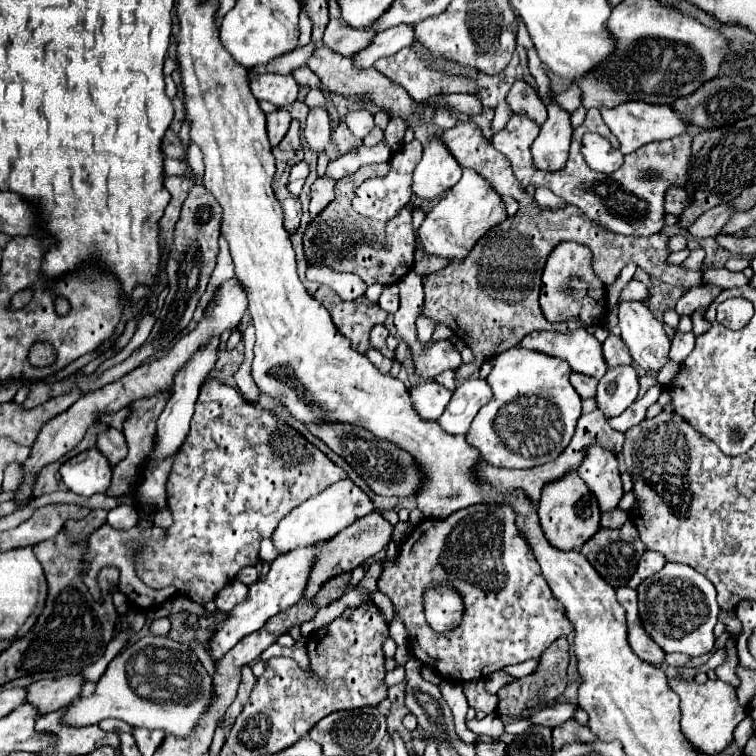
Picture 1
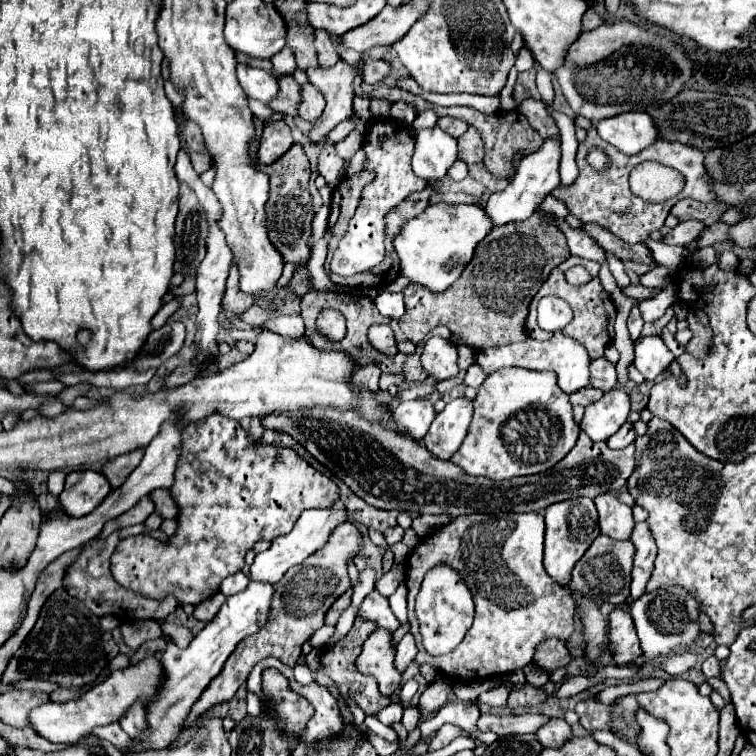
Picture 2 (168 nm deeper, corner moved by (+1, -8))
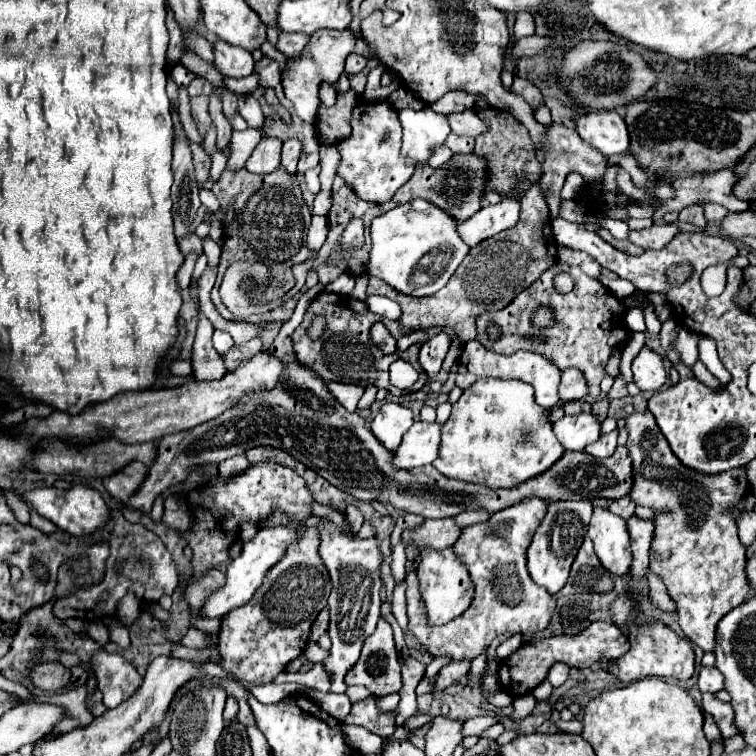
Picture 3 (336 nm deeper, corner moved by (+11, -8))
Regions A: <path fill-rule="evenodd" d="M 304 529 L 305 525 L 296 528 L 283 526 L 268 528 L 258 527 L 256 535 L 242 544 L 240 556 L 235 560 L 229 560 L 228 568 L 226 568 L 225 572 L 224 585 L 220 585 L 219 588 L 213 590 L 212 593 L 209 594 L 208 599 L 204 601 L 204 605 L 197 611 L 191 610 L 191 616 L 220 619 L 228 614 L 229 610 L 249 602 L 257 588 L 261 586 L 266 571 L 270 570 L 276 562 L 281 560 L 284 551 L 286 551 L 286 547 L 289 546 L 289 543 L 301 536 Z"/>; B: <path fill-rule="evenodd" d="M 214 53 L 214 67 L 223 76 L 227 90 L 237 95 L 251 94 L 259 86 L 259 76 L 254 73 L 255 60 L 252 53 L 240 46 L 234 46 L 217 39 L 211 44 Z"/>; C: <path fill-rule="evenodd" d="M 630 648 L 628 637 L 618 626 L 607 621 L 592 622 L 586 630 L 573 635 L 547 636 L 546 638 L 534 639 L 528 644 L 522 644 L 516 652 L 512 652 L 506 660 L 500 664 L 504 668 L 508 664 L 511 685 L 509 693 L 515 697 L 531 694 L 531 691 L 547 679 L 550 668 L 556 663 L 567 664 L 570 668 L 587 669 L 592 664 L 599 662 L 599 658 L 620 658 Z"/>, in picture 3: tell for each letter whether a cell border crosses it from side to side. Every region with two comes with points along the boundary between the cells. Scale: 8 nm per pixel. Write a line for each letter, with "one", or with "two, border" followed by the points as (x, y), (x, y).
A: one
B: two, border (253, 73), (241, 78), (225, 77)
C: one

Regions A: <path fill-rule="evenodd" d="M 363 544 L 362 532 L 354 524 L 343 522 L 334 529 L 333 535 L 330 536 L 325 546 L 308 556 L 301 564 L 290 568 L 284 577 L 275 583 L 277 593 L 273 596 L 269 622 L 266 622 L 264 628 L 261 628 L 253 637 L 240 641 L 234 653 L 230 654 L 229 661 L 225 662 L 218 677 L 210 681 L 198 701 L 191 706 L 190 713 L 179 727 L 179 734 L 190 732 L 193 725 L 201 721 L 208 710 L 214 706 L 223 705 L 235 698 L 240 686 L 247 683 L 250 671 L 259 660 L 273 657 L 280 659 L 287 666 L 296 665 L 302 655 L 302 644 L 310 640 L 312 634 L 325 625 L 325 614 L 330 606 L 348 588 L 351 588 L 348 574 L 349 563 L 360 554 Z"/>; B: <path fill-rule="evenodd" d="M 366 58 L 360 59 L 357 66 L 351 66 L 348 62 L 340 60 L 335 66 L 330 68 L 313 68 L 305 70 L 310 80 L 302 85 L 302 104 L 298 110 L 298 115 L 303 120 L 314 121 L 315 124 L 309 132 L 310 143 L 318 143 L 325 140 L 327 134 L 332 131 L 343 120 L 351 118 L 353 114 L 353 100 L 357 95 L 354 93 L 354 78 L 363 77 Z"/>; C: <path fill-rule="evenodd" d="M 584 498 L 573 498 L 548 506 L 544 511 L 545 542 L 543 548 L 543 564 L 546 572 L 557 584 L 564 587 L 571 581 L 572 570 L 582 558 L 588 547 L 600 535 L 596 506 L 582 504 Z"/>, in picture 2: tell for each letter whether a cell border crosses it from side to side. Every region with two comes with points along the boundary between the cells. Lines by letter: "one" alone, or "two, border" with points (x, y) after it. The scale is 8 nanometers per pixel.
A: one
B: two, border (309, 83), (316, 88), (324, 99), (322, 114), (314, 121)
C: one

